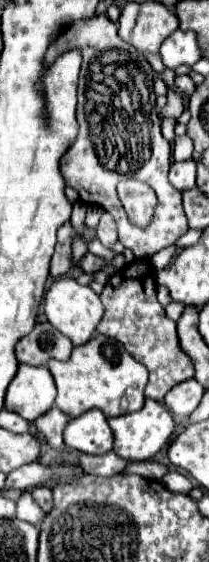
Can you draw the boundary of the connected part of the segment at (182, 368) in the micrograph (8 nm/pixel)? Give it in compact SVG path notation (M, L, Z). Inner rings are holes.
M136 259L124 269L116 271L104 291L100 293L104 303L104 319L100 321L98 333L120 341L126 351L150 371L146 385L146 397L162 401L164 395L184 379L192 379L192 361L178 347L176 323L164 315L164 307L156 299L156 275L150 259Z

